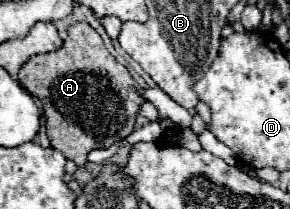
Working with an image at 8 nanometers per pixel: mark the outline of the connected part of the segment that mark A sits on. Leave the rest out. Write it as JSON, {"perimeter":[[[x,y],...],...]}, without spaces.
{"perimeter":[[[85,22],[67,30],[63,46],[55,52],[31,56],[19,70],[19,82],[41,100],[45,126],[51,146],[67,160],[83,166],[87,152],[109,148],[113,142],[129,136],[143,98],[135,94],[135,80],[105,48],[101,36]]]}

